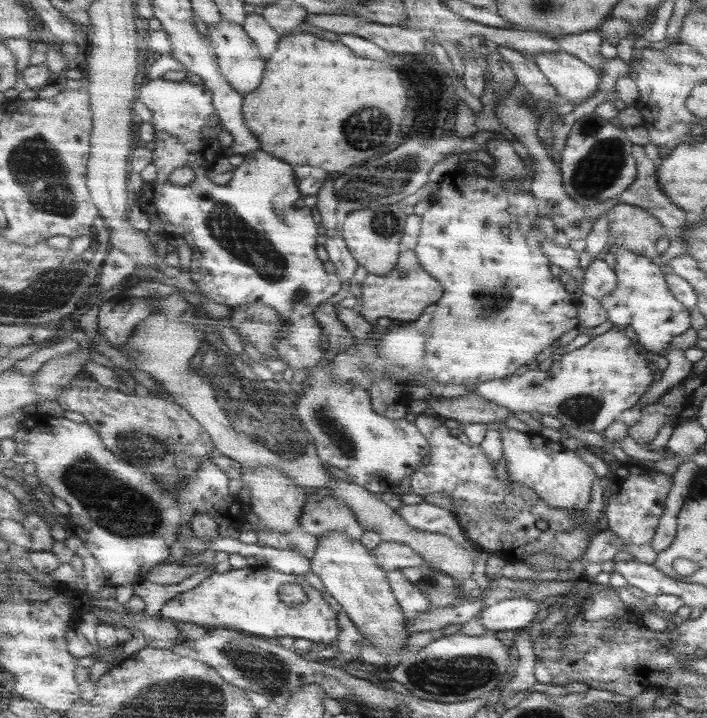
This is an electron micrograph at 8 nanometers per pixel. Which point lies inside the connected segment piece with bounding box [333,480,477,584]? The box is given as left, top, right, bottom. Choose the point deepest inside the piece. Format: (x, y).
(442, 553)

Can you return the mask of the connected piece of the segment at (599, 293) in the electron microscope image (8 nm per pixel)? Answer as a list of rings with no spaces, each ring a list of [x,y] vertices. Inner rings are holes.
[[[597,258],[583,276],[583,294],[605,300],[617,286],[617,274],[615,270],[603,262],[603,258]]]

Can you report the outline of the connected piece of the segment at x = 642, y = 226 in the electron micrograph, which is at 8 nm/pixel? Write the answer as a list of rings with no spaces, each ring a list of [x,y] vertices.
[[[613,206],[609,212],[609,226],[611,244],[627,248],[629,252],[657,260],[669,248],[659,220],[639,206]]]

